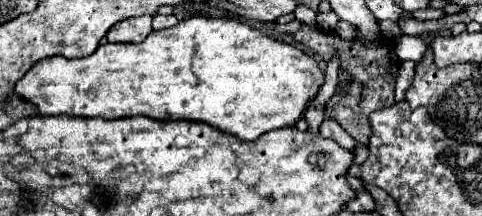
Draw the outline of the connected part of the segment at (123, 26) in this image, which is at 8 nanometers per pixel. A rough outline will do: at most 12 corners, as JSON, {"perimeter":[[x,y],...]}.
{"perimeter":[[154,16],[126,18],[106,34],[108,42],[142,42]]}

